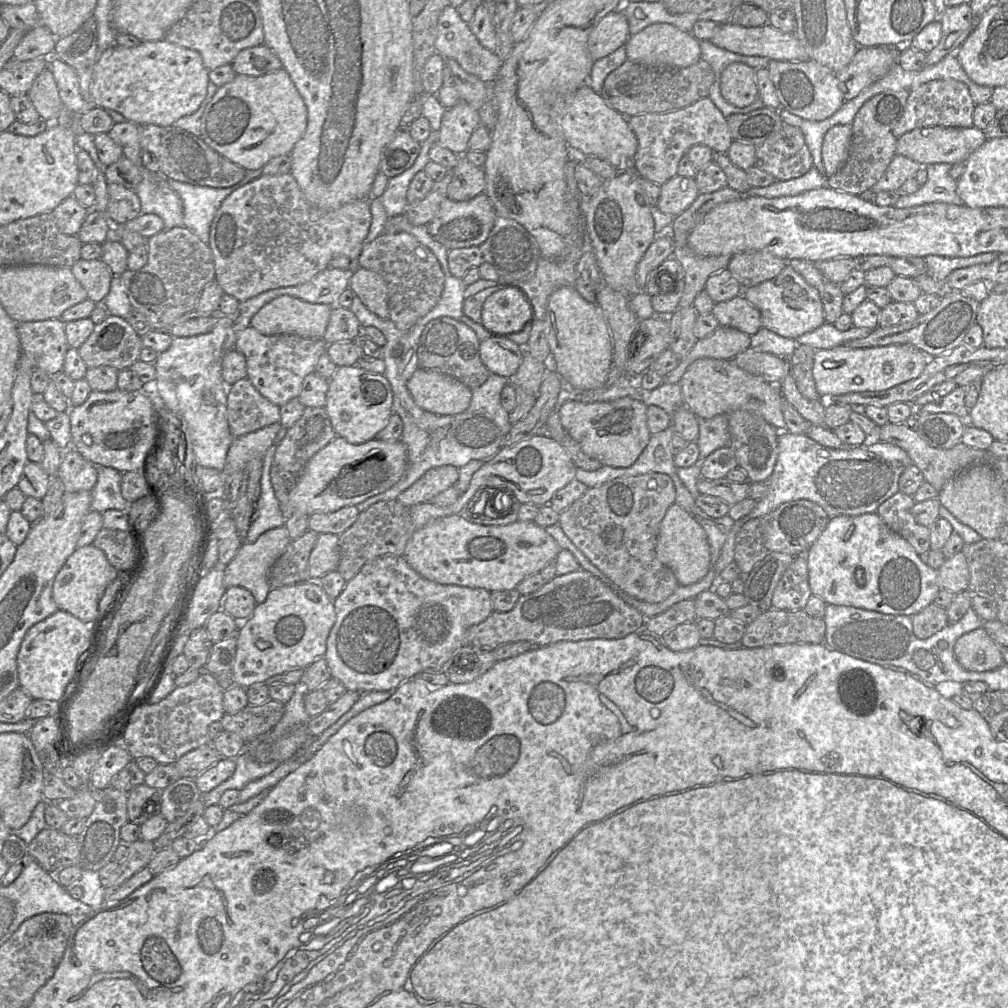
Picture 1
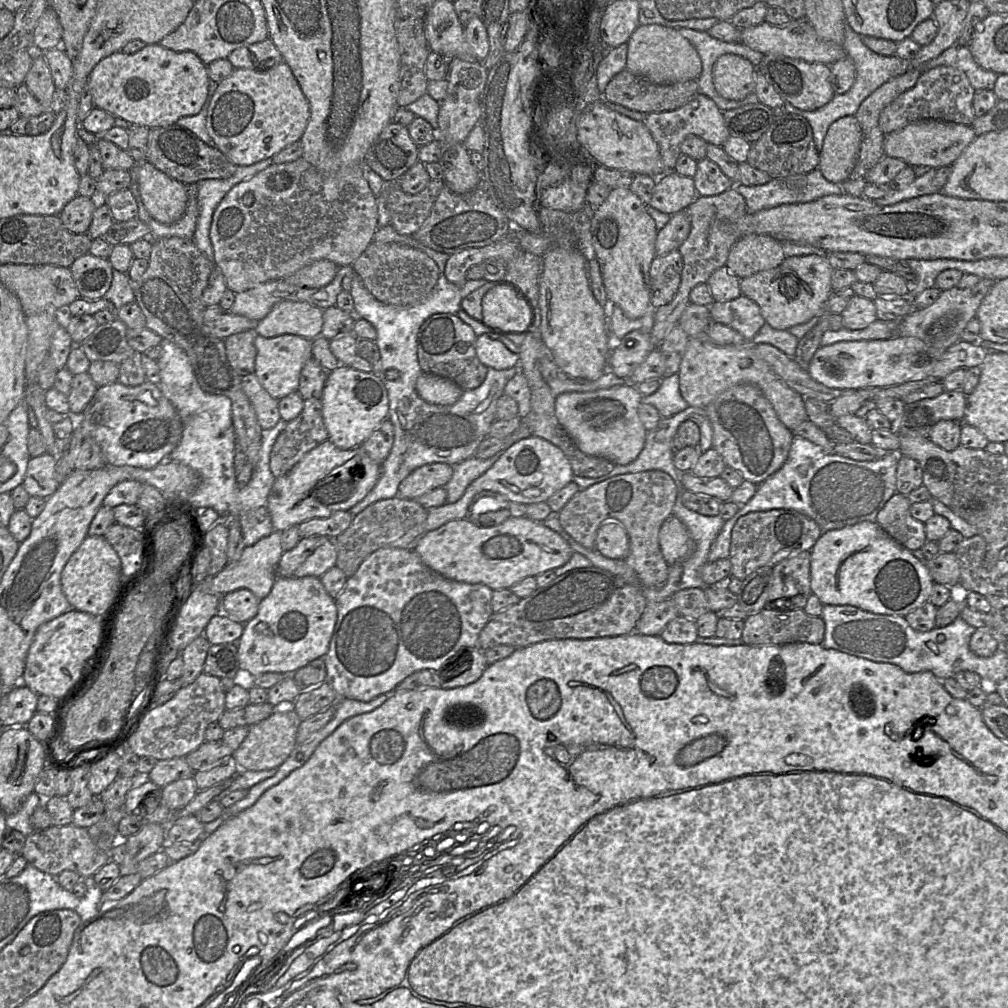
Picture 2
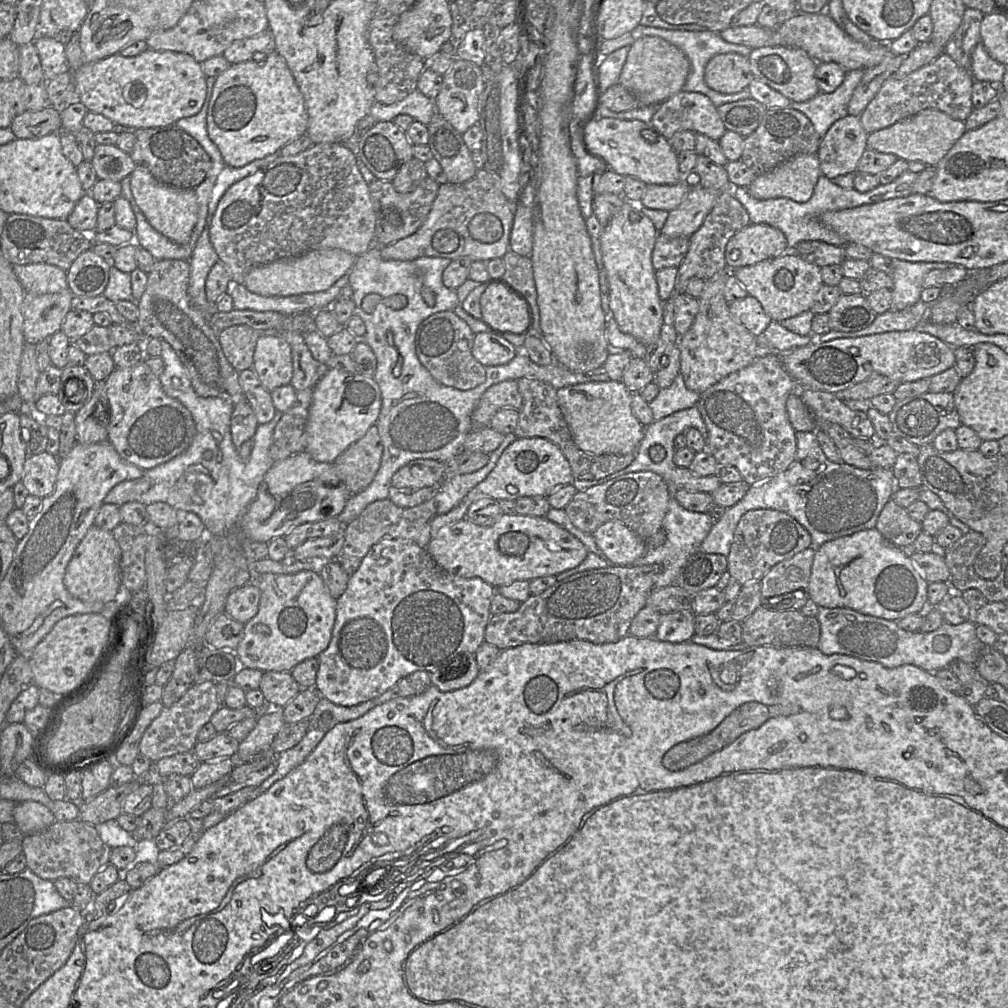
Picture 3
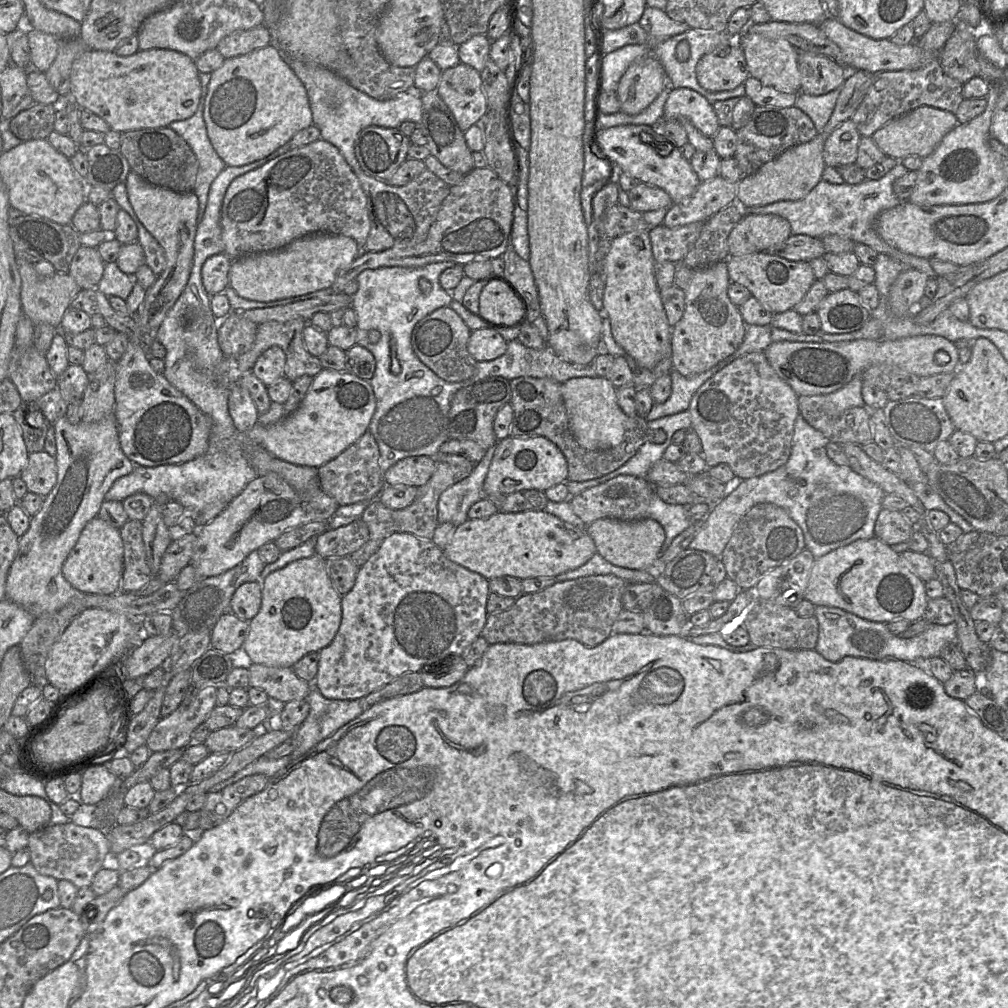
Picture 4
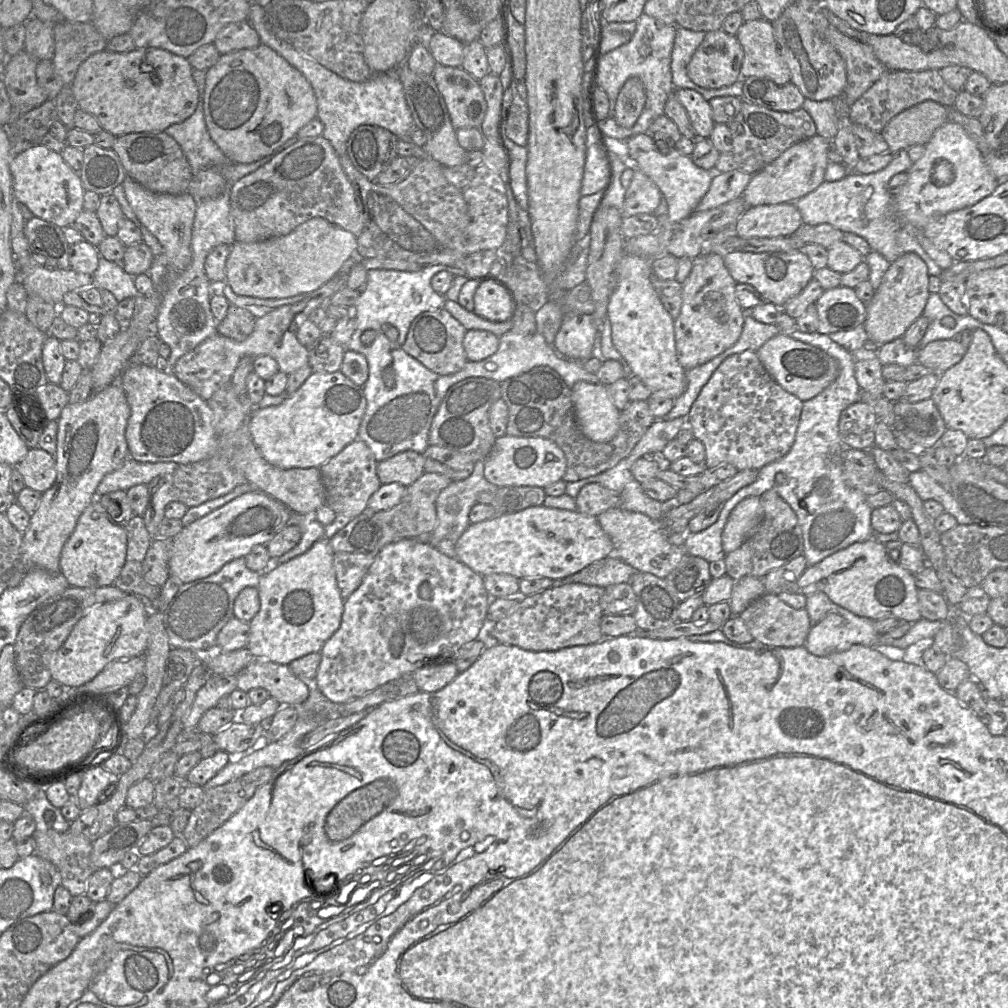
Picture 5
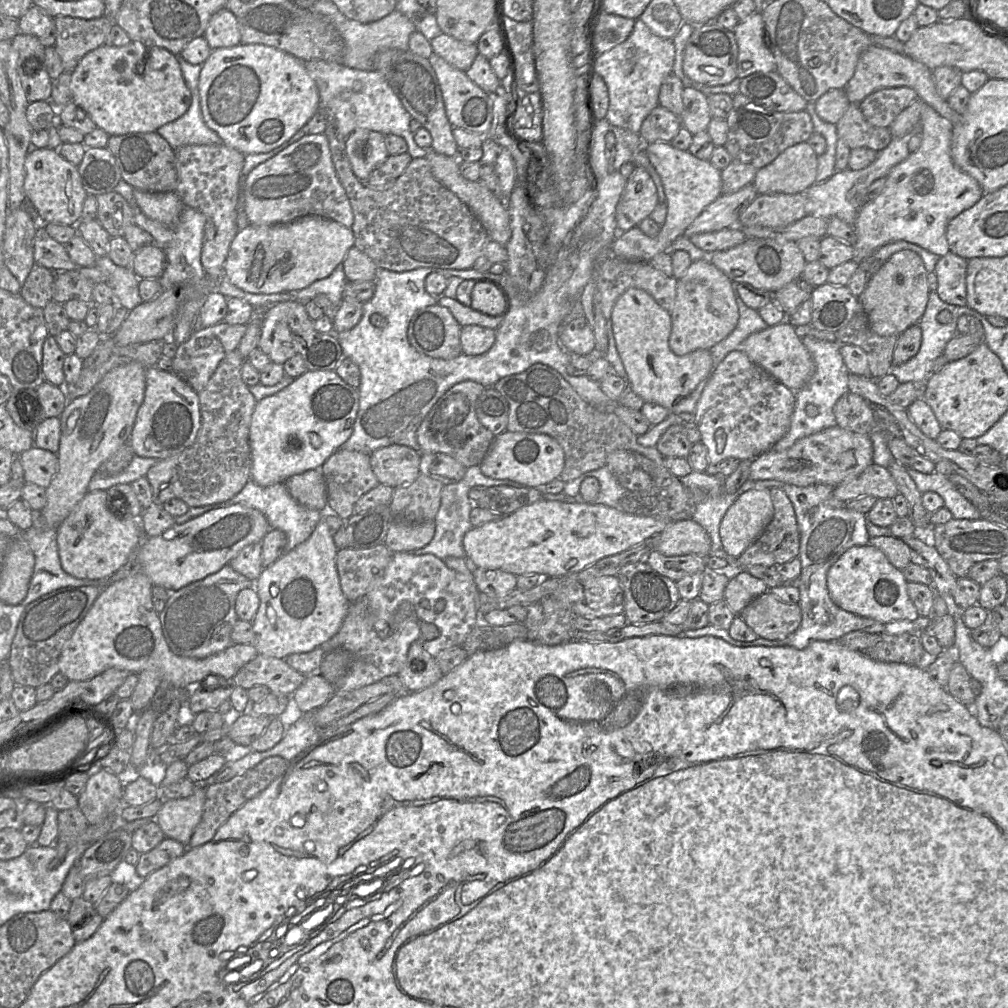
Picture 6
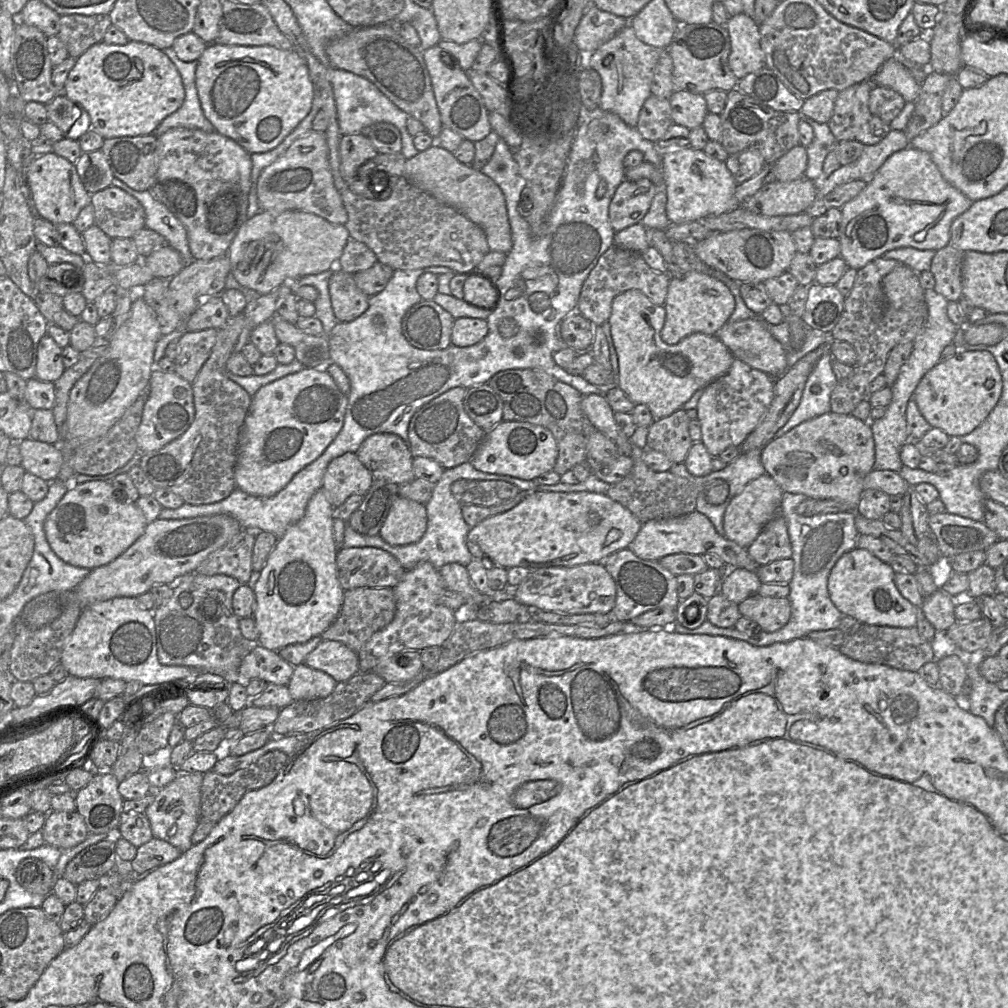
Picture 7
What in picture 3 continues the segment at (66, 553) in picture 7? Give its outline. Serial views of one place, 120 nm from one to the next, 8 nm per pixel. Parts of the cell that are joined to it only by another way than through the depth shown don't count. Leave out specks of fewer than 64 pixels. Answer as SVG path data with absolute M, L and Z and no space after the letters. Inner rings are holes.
M92 526L76 547L65 569L64 585L69 593L83 602L110 603L122 593L120 577L121 549L111 531Z

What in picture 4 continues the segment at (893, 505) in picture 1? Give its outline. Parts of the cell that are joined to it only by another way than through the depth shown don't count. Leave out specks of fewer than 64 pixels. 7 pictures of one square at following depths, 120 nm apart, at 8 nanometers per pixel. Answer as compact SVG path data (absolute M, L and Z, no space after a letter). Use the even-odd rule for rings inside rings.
M882 507L874 527L875 536L888 545L907 542L916 527L898 510Z

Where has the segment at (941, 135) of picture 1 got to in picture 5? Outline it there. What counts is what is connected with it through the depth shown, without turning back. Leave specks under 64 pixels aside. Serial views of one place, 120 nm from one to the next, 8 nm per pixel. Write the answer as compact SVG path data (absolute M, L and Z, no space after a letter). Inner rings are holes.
M927 100L893 117L880 132L888 144L888 153L926 145L934 132L949 121L948 111L949 108Z

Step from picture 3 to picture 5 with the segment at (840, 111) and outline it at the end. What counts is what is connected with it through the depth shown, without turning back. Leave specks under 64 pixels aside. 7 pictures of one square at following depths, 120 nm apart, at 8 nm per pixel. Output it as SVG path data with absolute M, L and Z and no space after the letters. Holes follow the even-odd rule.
M806 98L802 108L812 117L817 134L832 143L843 124L837 117L835 100L814 101Z

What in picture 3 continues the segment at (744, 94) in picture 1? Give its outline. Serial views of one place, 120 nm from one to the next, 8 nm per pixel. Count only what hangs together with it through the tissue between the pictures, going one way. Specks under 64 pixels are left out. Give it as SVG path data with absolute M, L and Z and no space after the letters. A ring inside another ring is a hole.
M737 53L717 54L704 71L707 86L722 94L734 94L748 88L755 78L748 57Z

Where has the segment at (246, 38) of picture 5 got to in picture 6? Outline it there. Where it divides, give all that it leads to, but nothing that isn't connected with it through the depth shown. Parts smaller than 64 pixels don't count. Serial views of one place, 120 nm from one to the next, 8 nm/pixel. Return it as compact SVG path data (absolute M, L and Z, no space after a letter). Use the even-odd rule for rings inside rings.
M226 7L216 12L203 35L212 49L232 47L241 43L237 17Z

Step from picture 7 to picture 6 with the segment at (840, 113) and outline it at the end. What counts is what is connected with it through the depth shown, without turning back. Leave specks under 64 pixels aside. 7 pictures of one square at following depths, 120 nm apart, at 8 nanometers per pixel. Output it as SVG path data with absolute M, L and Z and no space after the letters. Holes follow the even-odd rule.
M850 103L835 125L838 138L843 139L850 149L865 147L878 152L892 139L889 128L876 127L866 121L859 103Z

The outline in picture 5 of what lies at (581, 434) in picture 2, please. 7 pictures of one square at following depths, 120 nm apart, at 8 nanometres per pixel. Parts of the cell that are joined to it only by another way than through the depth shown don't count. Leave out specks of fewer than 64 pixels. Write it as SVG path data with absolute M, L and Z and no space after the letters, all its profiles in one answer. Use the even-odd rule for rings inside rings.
M580 381L571 390L576 422L583 435L598 443L611 441L618 431L621 412L612 402L607 388L602 384Z

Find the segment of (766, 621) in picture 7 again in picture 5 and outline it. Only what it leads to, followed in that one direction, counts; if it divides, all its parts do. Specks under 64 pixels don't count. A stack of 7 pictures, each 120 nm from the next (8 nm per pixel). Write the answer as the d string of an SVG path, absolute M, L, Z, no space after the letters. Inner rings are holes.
M764 593L759 598L752 601L739 617L746 624L753 638L766 647L798 647L806 642L810 630L810 617L805 608L795 609L777 594Z

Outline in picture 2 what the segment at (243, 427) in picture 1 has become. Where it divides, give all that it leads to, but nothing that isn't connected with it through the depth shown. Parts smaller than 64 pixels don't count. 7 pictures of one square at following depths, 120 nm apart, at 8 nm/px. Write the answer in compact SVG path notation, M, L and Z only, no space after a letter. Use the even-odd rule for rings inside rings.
M254 373L242 377L241 388L248 397L262 430L273 428L281 419L278 408L279 400L269 395Z

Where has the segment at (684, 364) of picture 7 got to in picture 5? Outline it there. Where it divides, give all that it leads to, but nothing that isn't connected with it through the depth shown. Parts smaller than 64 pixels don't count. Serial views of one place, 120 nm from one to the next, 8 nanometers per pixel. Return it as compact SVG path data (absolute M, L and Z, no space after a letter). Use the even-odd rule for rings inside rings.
M624 253L613 273L613 291L607 307L612 342L633 374L652 393L672 399L686 390L686 370L680 365L675 346L674 319L652 285L651 259Z

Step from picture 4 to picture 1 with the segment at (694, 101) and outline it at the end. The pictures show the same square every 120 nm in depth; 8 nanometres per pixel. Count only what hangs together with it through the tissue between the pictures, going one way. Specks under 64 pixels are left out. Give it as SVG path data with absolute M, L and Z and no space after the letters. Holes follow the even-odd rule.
M709 97L676 111L638 114L627 119L638 144L632 166L642 178L659 185L677 175L681 158L692 146L704 144L714 153L726 154L733 142L726 118Z

